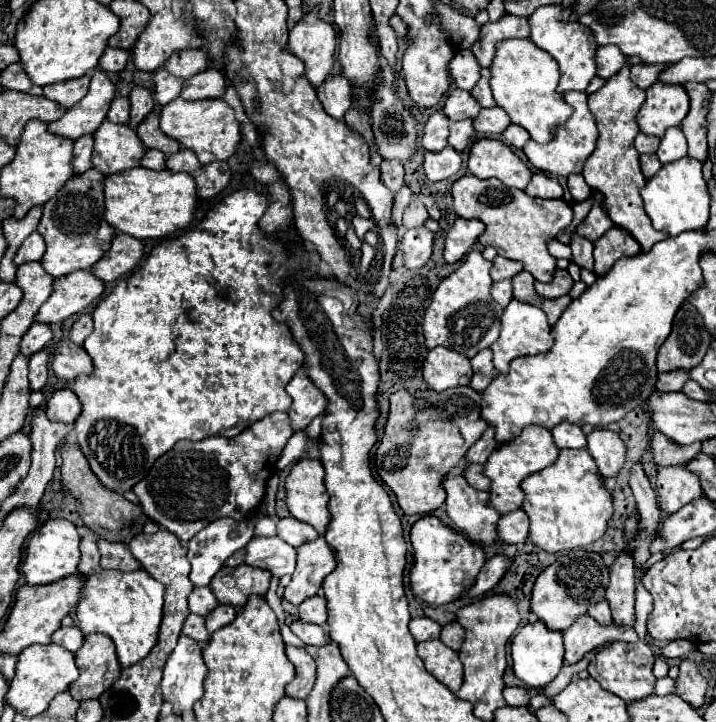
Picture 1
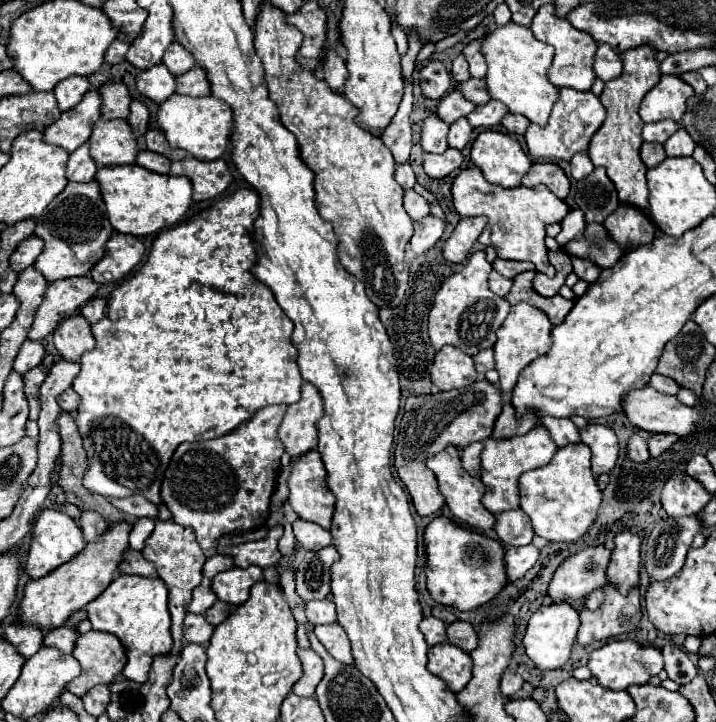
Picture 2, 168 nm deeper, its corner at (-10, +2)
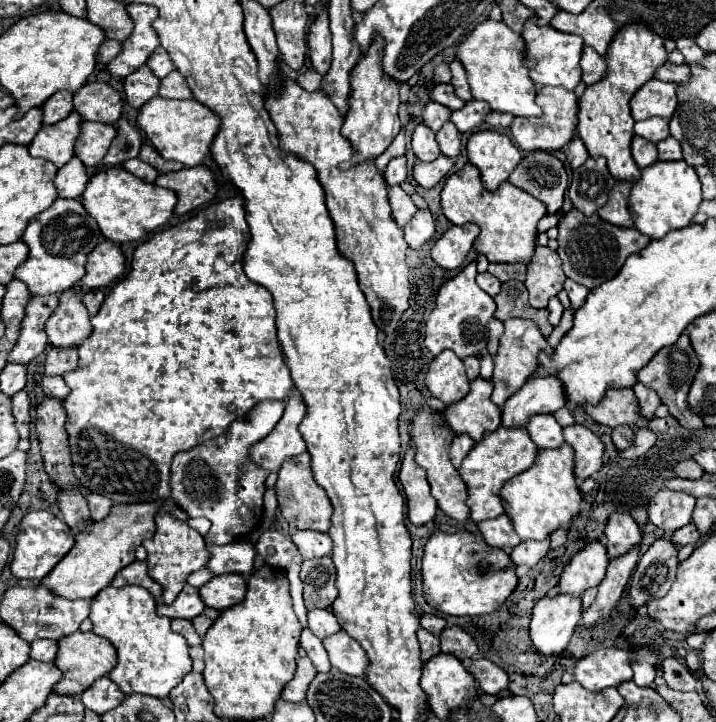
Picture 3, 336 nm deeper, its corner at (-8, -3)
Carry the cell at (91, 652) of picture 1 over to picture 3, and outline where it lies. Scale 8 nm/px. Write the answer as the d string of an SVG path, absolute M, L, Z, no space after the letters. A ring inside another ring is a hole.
M75 631L75 633L59 639L57 647L59 647L59 651L55 657L55 665L61 667L61 673L63 673L63 679L53 687L53 693L57 693L57 695L79 695L79 693L83 693L95 679L107 675L117 663L115 647L107 639L95 635L93 631L89 631L89 633Z

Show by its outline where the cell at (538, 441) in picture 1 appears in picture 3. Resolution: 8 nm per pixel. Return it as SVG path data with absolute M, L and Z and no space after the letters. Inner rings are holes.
M501 425L497 431L485 433L483 439L473 445L473 449L467 453L467 457L461 461L461 467L459 467L459 475L467 485L467 505L471 511L469 513L471 521L479 523L503 513L503 505L499 497L503 483L523 473L527 467L531 467L531 463L535 461L535 453L537 453L537 447L533 447L523 427L507 429Z

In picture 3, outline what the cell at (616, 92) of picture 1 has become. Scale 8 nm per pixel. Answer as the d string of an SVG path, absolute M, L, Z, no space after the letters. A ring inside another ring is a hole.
M627 23L619 27L609 49L605 53L607 73L601 81L587 85L583 97L579 99L579 113L577 113L577 133L583 139L589 155L603 155L607 159L609 171L615 179L639 179L639 167L633 163L629 143L633 139L633 117L629 109L629 101L633 93L653 79L655 69L667 61L667 51L663 47L663 39L651 31L643 23Z

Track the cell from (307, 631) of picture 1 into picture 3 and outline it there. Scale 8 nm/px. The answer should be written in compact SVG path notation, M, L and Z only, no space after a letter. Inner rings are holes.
M345 631L327 637L323 645L335 669L351 677L365 677L365 669L369 667L369 657L365 649L357 641L353 641Z

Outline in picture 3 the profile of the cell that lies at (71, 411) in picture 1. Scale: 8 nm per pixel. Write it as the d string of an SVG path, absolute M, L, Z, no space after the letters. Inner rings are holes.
M43 375L43 393L49 395L49 397L57 397L57 399L65 399L65 395L69 393L69 387L65 385L63 377L55 375L55 377L49 377L49 375Z

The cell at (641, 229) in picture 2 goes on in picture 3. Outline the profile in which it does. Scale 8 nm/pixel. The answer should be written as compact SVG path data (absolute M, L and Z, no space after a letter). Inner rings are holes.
M617 181L615 187L609 193L609 201L597 211L601 219L621 225L621 227L633 227L633 219L629 215L629 191L633 183L629 181Z

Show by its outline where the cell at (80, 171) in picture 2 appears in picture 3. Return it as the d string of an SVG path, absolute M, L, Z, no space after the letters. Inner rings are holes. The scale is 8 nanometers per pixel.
M73 157L67 165L63 165L57 171L57 177L55 177L57 195L61 199L79 199L87 181L89 181L89 177L87 177L85 165L81 165L81 161L77 157Z

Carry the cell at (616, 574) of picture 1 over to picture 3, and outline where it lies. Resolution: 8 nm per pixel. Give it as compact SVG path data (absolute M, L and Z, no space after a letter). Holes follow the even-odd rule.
M613 513L607 519L605 537L607 553L611 559L615 559L629 551L629 547L633 547L637 541L641 541L641 531L629 513Z

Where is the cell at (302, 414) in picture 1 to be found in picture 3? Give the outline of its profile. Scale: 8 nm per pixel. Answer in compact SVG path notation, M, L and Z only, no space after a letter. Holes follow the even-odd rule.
M291 391L283 417L265 439L249 447L249 459L267 473L277 473L285 457L305 453L305 441L299 433L299 423L303 417L305 403L297 391Z

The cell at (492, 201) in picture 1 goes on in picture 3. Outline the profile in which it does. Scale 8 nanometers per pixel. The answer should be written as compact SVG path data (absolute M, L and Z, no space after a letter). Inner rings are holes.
M471 163L447 177L441 191L441 207L445 217L453 225L469 221L479 225L480 233L474 248L483 253L489 263L529 263L537 245L537 223L547 213L541 201L529 197L525 191L509 185L507 181L501 183L501 187L497 187L495 191L487 191L481 185L477 167Z

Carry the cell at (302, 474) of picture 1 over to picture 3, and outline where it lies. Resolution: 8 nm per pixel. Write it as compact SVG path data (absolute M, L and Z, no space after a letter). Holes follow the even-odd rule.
M301 453L297 457L289 457L283 461L277 473L277 501L279 511L287 519L287 523L295 529L311 529L311 531L327 531L331 519L331 503L329 497L317 487L313 473L309 471L309 453Z

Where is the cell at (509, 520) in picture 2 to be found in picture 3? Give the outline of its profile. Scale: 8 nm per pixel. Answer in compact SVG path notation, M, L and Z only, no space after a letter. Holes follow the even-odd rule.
M499 515L495 519L481 521L481 523L477 523L477 529L479 529L479 535L491 547L499 547L499 549L509 551L509 549L517 547L517 543L521 543L519 535L513 533L513 527L509 523L509 517L505 517L505 515Z

